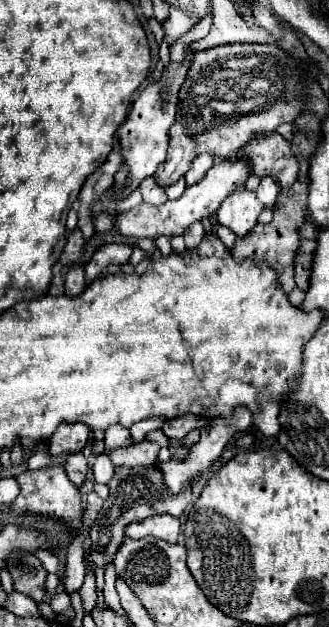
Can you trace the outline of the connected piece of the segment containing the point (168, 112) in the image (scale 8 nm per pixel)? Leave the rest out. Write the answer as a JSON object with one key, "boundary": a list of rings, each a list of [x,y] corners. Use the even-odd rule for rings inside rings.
{"boundary":[[[190,45],[184,47],[184,61],[182,63],[170,63],[164,67],[162,77],[158,81],[152,81],[146,89],[142,89],[140,97],[132,103],[130,113],[124,121],[124,125],[118,129],[118,141],[122,145],[124,161],[130,165],[128,185],[136,189],[142,179],[150,177],[160,163],[166,161],[166,149],[168,149],[168,133],[170,127],[176,121],[176,105],[178,105],[178,91],[182,87],[182,79],[186,79],[186,71],[190,69],[190,59],[194,59],[194,51]]]}

